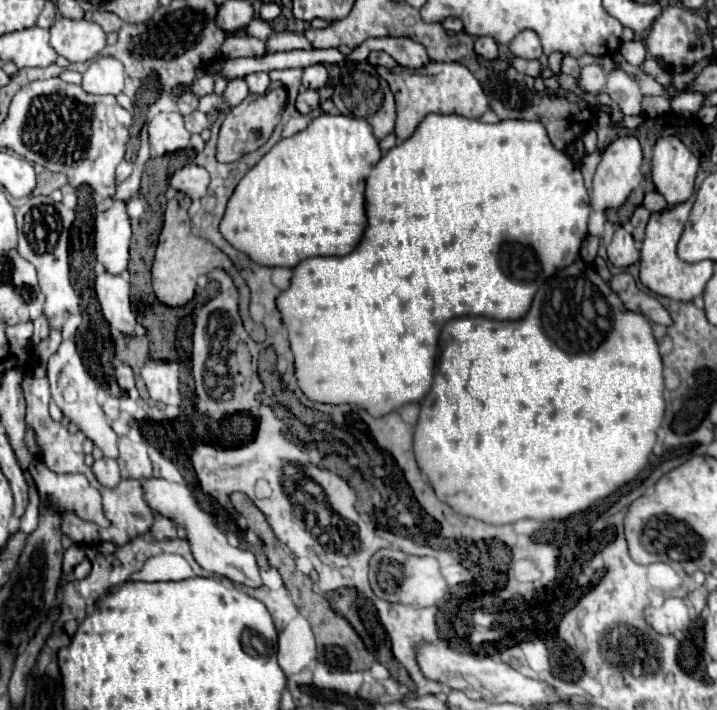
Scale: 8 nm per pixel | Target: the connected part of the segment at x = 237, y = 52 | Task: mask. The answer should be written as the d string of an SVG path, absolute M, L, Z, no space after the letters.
M225 34L225 40L223 40L219 52L221 52L221 56L227 56L227 58L241 58L241 56L261 58L267 54L263 40L243 38L243 36L235 36L235 34Z

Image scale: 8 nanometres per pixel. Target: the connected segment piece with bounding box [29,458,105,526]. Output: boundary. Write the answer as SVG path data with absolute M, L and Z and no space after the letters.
M39 458L29 464L29 472L35 480L39 494L53 498L55 510L59 510L59 512L73 510L83 520L93 520L93 522L105 526L101 494L87 482L85 476L55 474Z

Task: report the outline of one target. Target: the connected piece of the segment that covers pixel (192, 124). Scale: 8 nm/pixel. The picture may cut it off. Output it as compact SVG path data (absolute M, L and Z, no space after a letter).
M195 110L195 112L191 112L191 114L185 116L185 128L187 128L191 134L199 134L199 132L205 130L207 126L209 126L209 120L207 120L207 116L205 116L203 112L199 112L199 110Z

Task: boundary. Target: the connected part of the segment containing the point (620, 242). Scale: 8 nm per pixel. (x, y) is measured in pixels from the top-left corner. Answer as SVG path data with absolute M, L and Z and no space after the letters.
M617 228L617 232L613 234L613 240L607 248L607 256L619 268L627 268L639 260L639 250L635 248L633 236L625 228Z

